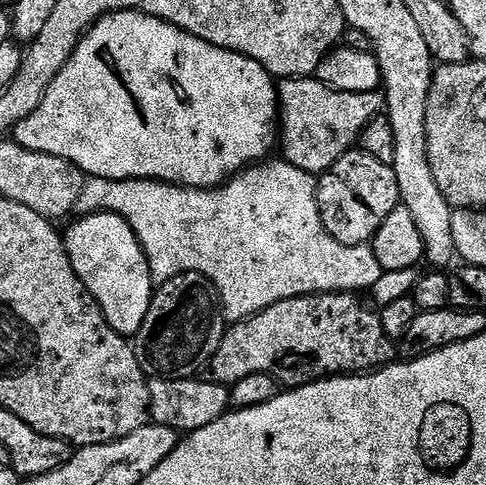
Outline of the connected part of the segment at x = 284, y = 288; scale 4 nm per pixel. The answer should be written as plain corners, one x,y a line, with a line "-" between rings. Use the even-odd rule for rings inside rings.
284,158
276,159
252,165
246,168
245,171
237,173
236,176
225,181
225,183
220,184
218,188
183,188
179,184
164,184
162,180
108,180
107,178
95,176
86,179
83,194
79,194
76,211
81,214
118,212
131,226
131,230
135,230
135,234
147,254
147,262
153,279
158,285
163,285
171,278
175,278
184,272
203,274
220,292
221,306
225,319
229,322
245,320
249,316
267,310
275,302
283,302
287,298
312,296
318,292
352,292
357,294
362,291
360,288
371,290
375,286
375,282
379,282
382,274
379,258
375,258
372,247
360,244
352,248
335,242
335,238
331,238
331,234
327,234
327,230
323,226
323,218
319,214
319,202
317,201
318,177
307,170
299,170
299,166
291,166

